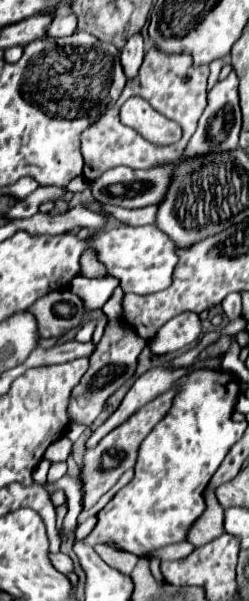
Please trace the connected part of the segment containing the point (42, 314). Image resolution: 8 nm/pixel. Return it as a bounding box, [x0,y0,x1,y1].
[29,289,83,339]

